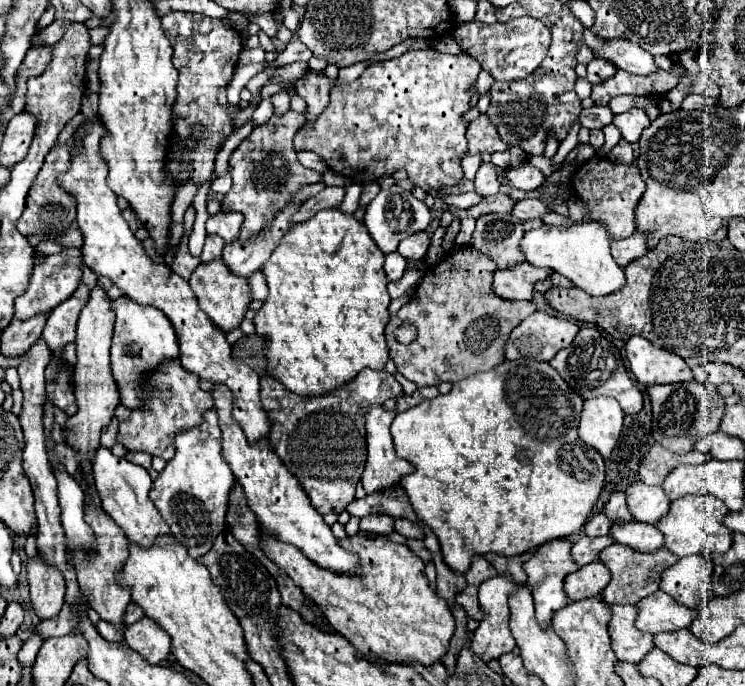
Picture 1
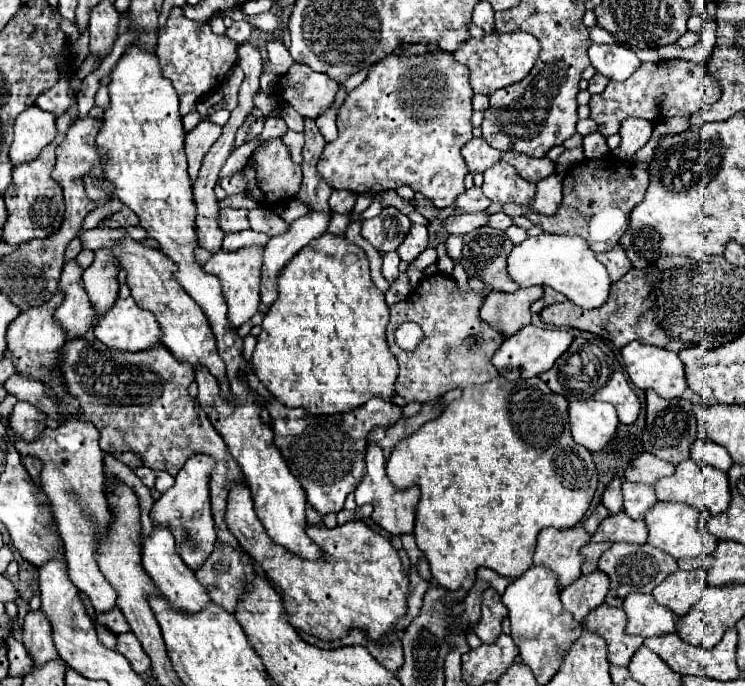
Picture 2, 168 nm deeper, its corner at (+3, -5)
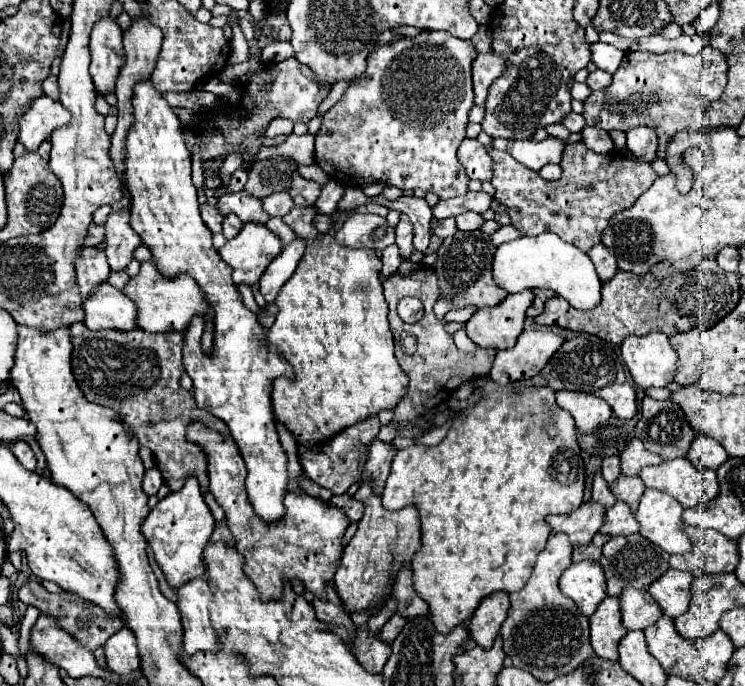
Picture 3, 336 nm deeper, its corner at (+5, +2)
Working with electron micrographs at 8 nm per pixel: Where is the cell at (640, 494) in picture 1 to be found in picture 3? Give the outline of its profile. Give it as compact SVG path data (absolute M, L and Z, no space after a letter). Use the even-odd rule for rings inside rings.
M620 474L614 484L610 484L610 490L616 496L616 500L626 502L634 512L638 510L638 504L640 504L640 498L644 494L644 488L646 486L640 480L640 476L624 476L624 474Z

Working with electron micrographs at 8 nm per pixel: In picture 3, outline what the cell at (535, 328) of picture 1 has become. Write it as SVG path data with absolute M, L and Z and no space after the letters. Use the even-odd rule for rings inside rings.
M524 330L510 350L496 352L490 378L498 384L512 384L534 378L562 346L564 338L550 330Z

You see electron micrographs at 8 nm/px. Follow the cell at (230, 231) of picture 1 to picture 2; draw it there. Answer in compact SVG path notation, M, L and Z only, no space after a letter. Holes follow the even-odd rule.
M222 209L220 219L218 219L222 233L230 235L230 233L240 233L244 229L250 229L246 213L248 213L246 209Z

